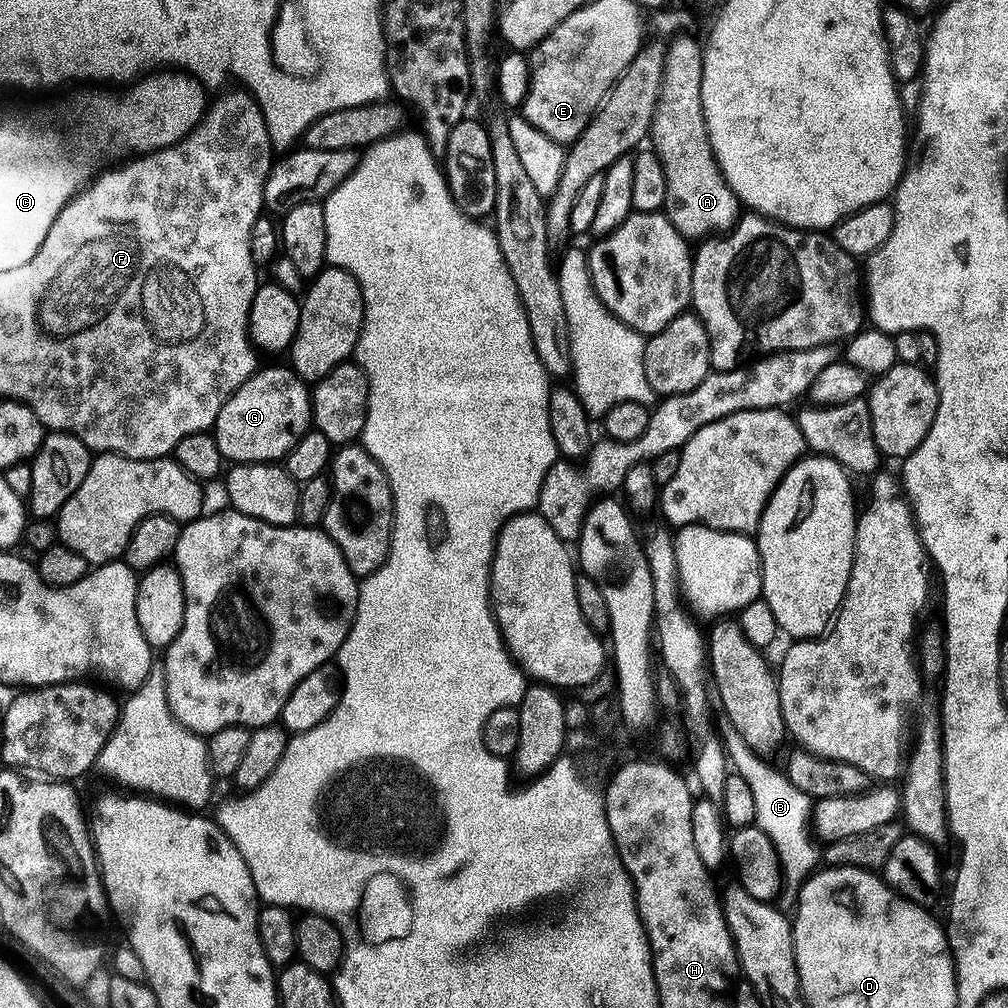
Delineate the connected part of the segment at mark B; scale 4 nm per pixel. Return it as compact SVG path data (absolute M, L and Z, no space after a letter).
M731 726L724 728L721 729L720 736L731 767L738 776L749 783L754 802L757 803L755 825L774 842L780 864L783 866L785 886L776 905L784 917L794 920L800 906L801 889L822 862L821 849L815 848L815 839L812 837L814 801L808 795L802 794L783 771L778 772L772 768L767 759L748 746L746 738L742 737L738 730L734 730Z

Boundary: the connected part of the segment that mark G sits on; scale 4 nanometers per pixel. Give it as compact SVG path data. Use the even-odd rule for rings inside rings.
M261 367L222 406L214 437L223 459L233 465L274 464L288 459L290 450L298 446L313 424L309 385L291 367Z

